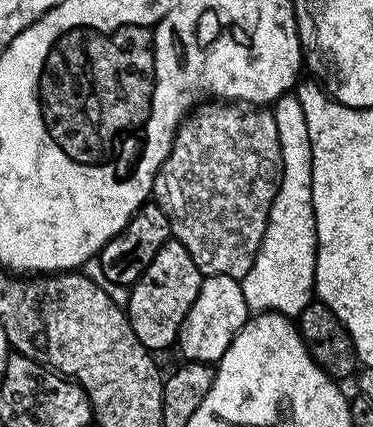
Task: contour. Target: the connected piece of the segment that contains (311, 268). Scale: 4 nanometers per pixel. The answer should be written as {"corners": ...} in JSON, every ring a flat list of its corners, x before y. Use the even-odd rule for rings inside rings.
{"corners":[[284,95,273,103,273,112,277,119,277,139,281,139,281,159,283,160,283,178,277,187,273,207,269,207,269,223,257,259,253,267,241,279,245,303,252,314,284,313,286,317,298,318,299,312,313,300,315,292,315,256,317,255,317,227,313,211,313,151,309,143,309,126,305,124,305,115,301,103,294,95]]}

